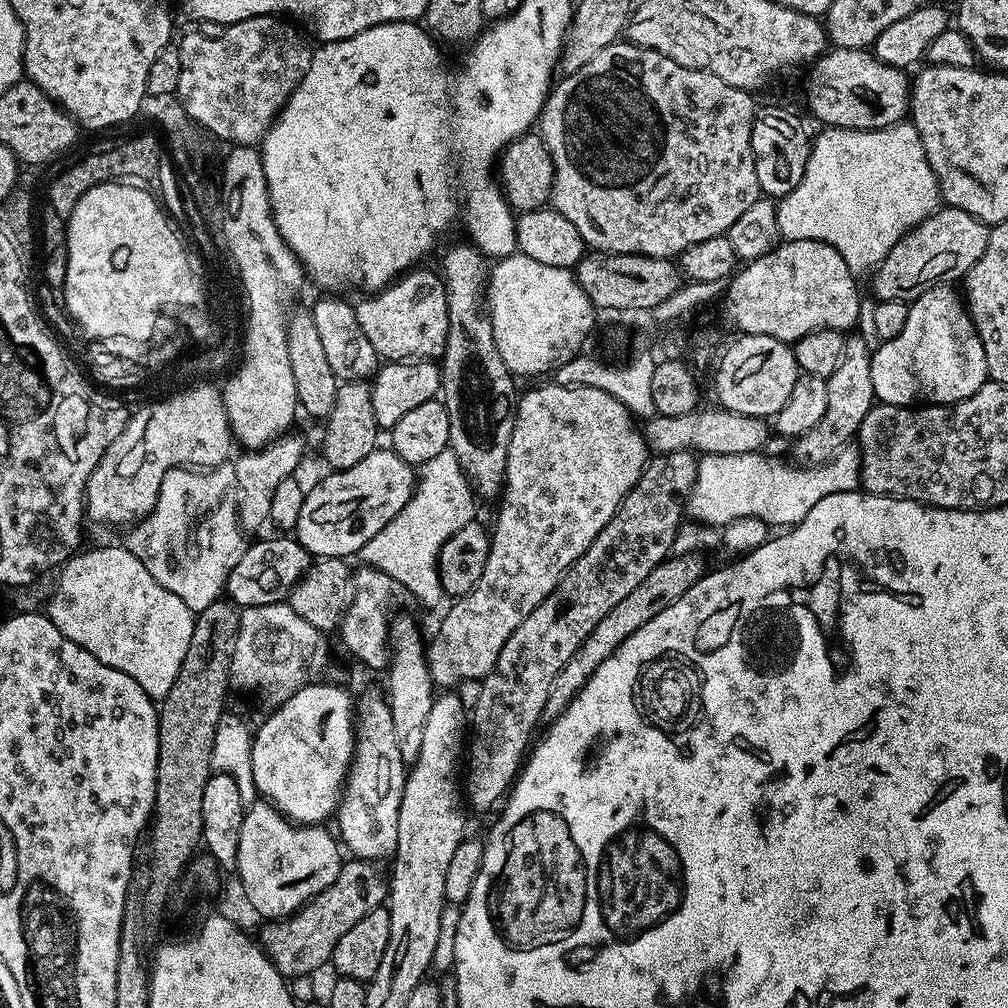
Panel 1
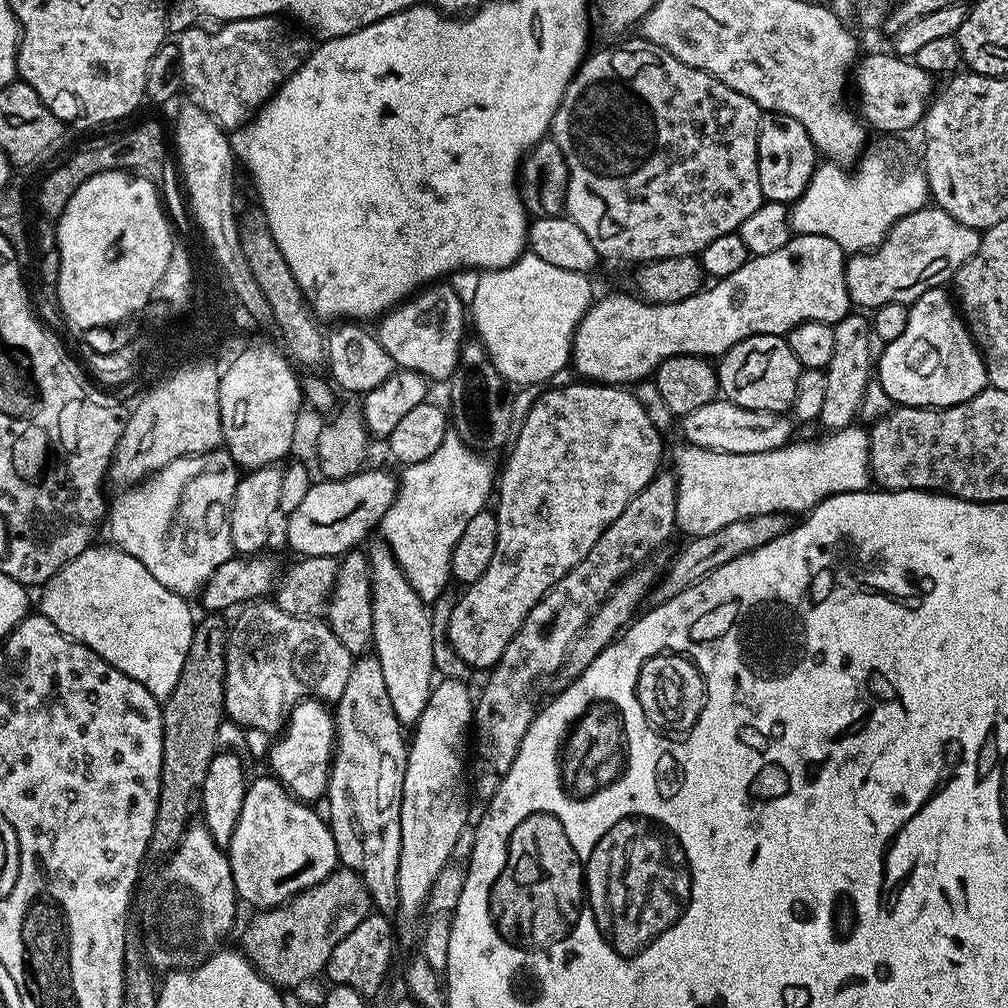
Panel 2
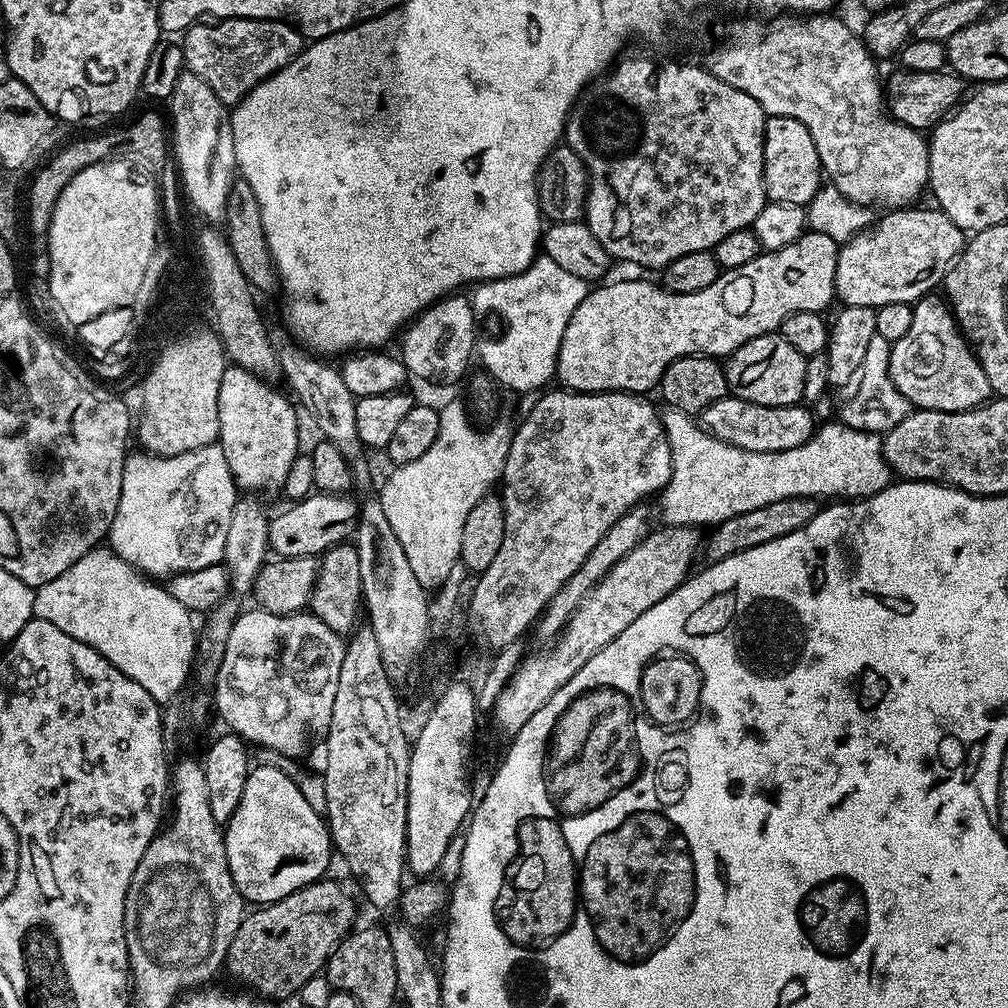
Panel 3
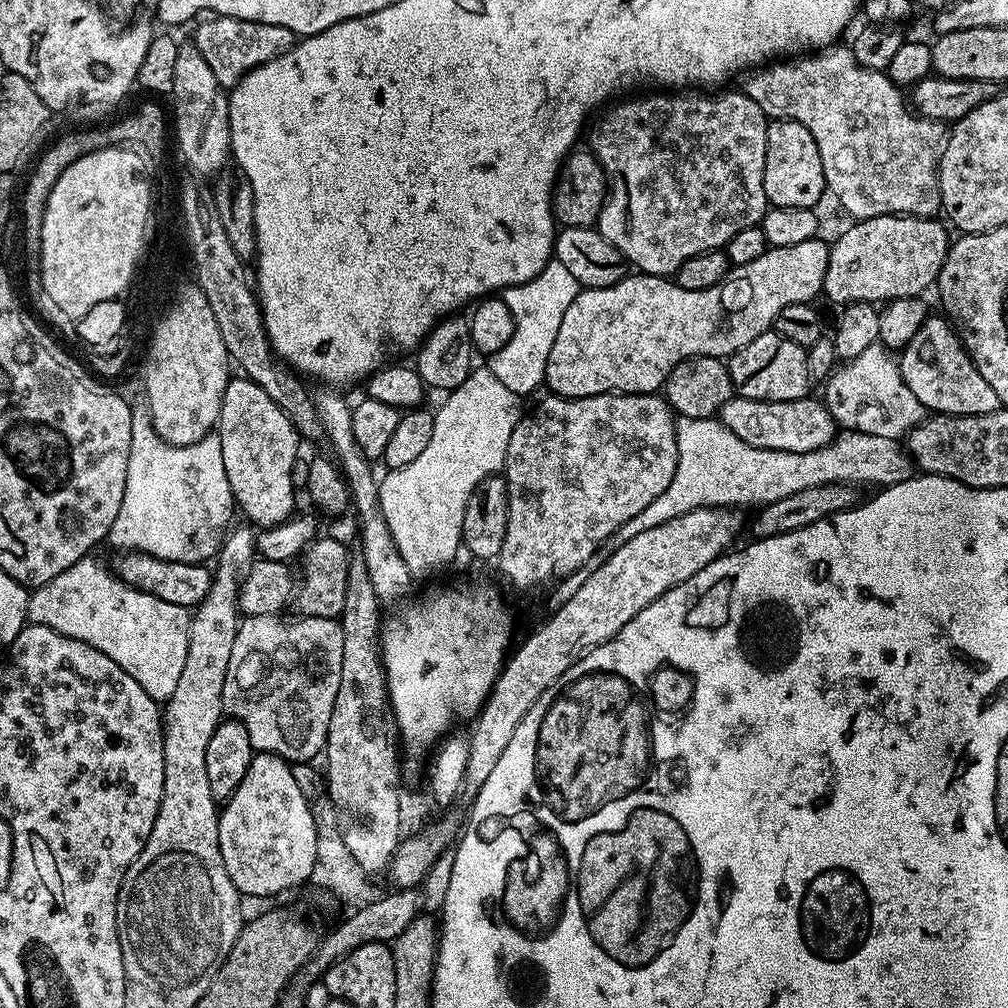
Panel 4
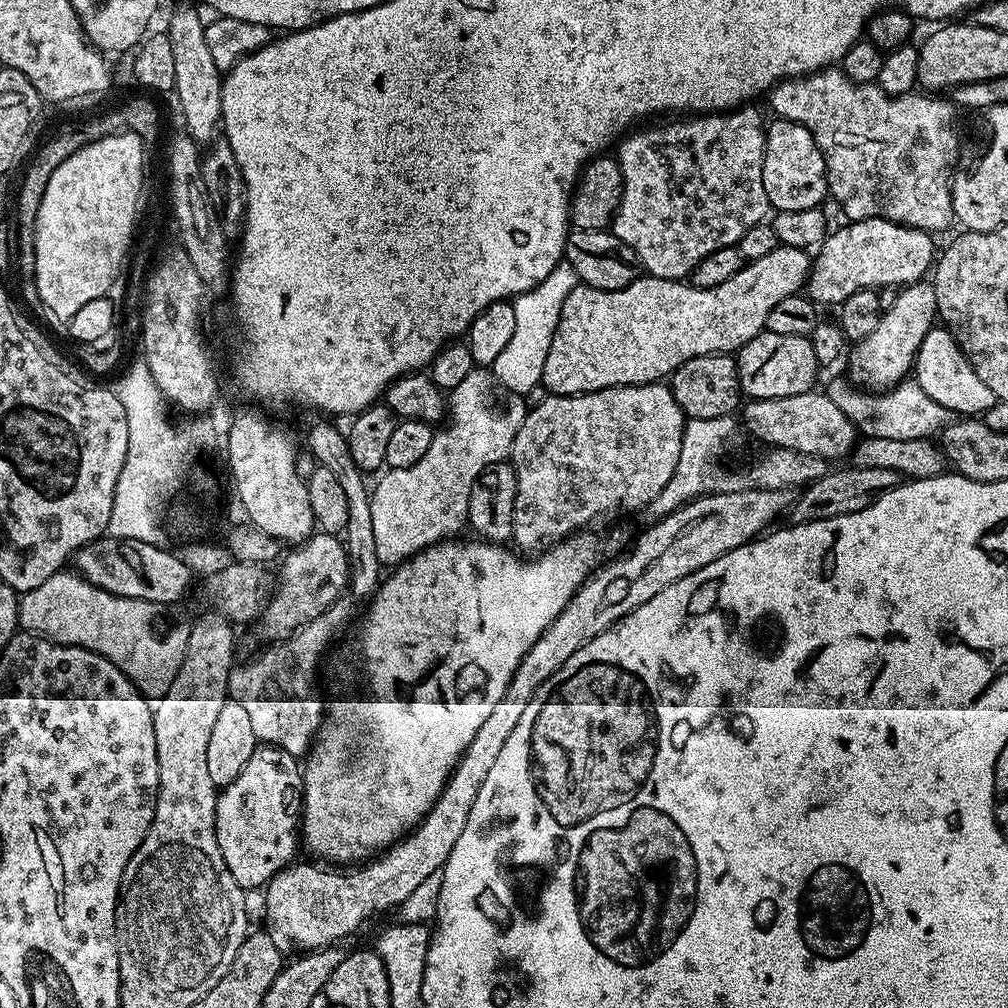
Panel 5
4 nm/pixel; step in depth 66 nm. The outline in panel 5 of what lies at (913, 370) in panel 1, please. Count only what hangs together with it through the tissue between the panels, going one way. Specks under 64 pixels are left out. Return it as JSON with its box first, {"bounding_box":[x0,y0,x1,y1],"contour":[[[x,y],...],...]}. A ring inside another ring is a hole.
{"bounding_box":[914,326,998,418],"contour":[[[943,326],[932,327],[926,334],[926,338],[922,338],[922,346],[916,352],[914,379],[918,386],[922,386],[922,390],[926,390],[926,394],[930,394],[930,398],[934,398],[934,402],[938,402],[950,414],[972,418],[977,414],[984,414],[980,412],[990,411],[992,407],[997,407],[998,404],[996,395],[990,390],[990,386],[986,386],[986,382],[982,382],[982,378],[978,378],[978,374],[974,374],[974,366],[970,366],[966,354],[962,354],[956,339]]]}

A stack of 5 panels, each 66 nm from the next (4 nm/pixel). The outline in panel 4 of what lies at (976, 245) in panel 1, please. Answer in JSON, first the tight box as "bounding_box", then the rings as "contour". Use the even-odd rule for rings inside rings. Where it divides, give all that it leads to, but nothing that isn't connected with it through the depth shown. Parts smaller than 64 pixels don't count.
{"bounding_box":[823,216,950,306],"contour":[[[879,216],[849,223],[849,228],[836,241],[831,241],[823,295],[825,297],[828,295],[836,306],[843,306],[863,300],[873,302],[907,300],[924,294],[920,292],[926,291],[927,288],[931,289],[940,277],[950,247],[949,229],[943,223],[940,225],[938,221],[939,219],[927,216]]]}

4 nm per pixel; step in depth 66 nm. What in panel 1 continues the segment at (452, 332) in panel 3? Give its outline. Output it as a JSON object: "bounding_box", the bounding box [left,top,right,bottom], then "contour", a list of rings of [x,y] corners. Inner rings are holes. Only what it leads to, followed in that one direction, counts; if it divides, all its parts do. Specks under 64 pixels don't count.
{"bounding_box":[355,268,449,362],"contour":[[[415,268],[397,277],[387,288],[377,294],[363,297],[364,300],[355,305],[356,317],[362,332],[366,334],[370,344],[381,359],[391,362],[394,360],[410,359],[439,359],[445,350],[446,335],[449,333],[449,311],[446,305],[444,281],[433,269],[422,270]]]}

